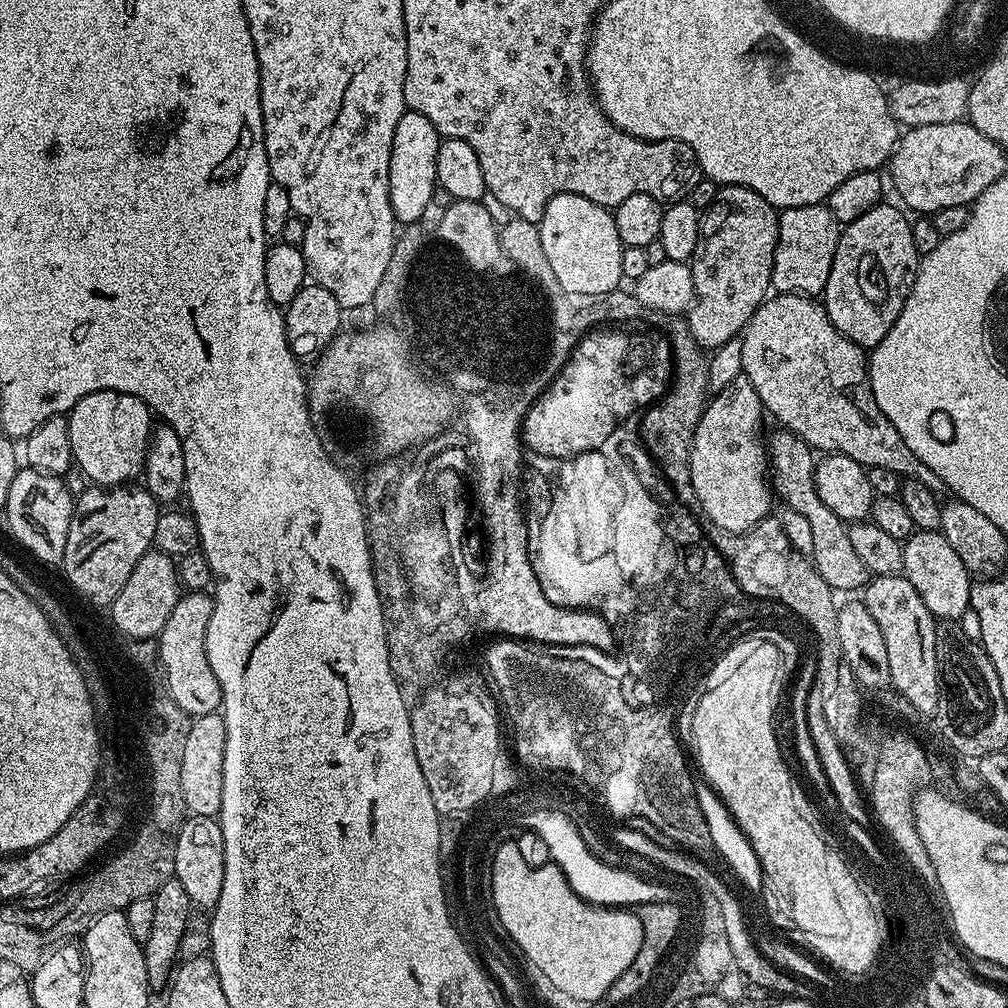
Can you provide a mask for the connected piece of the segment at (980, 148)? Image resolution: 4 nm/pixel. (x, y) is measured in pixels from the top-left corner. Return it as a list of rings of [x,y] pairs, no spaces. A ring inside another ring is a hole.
[[[964,120],[953,124],[918,126],[907,129],[901,135],[896,150],[890,157],[892,184],[896,187],[897,194],[900,195],[899,203],[905,209],[913,208],[914,211],[920,212],[916,214],[933,214],[950,206],[964,204],[971,206],[1006,171],[1004,156],[1006,156],[1005,149],[1000,148],[990,138],[986,138],[986,134],[982,134],[982,130],[978,130],[973,124]]]

